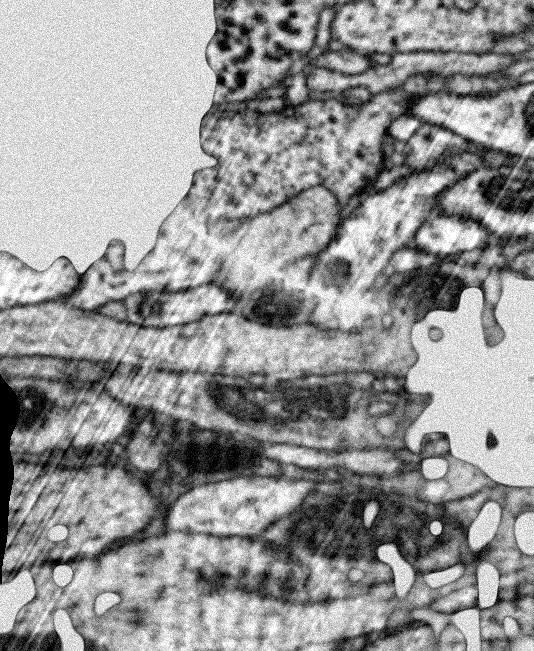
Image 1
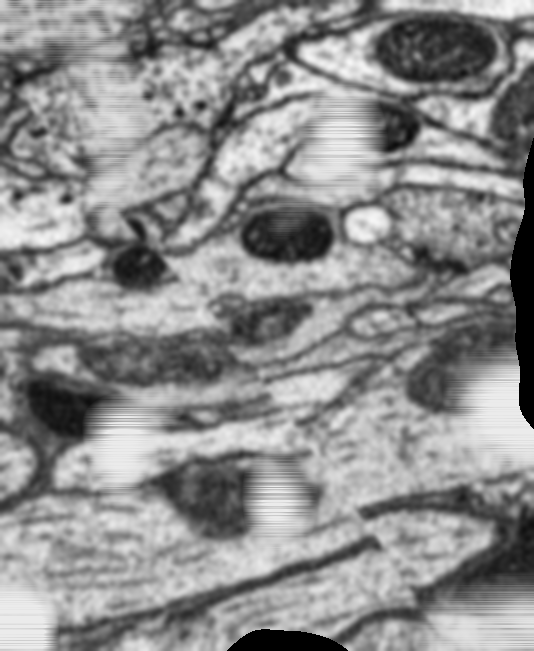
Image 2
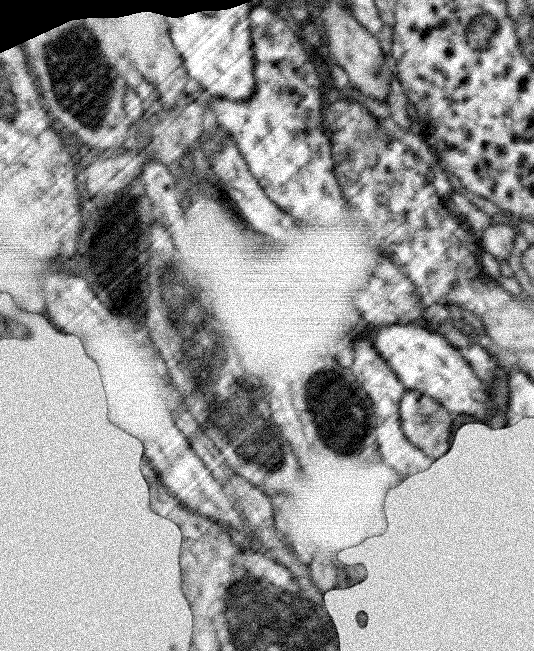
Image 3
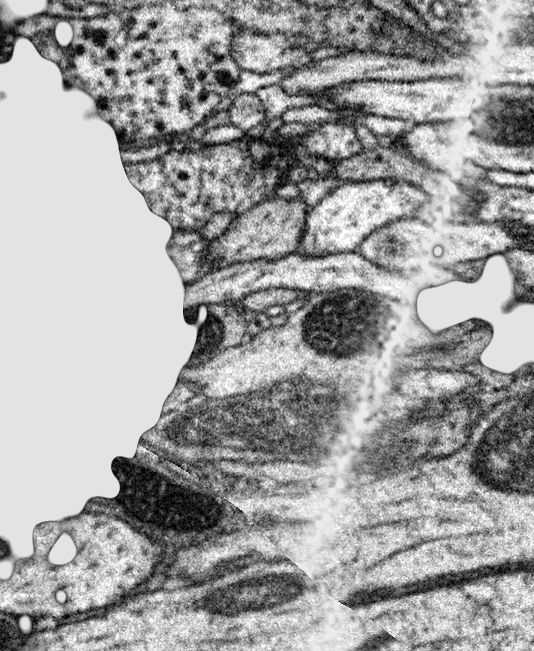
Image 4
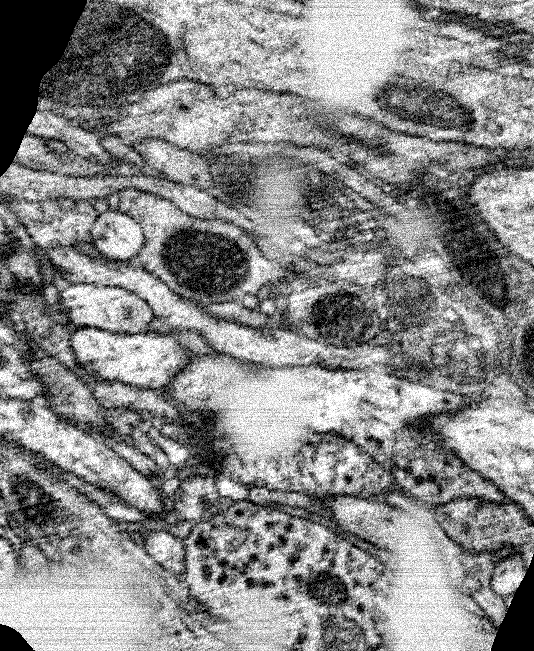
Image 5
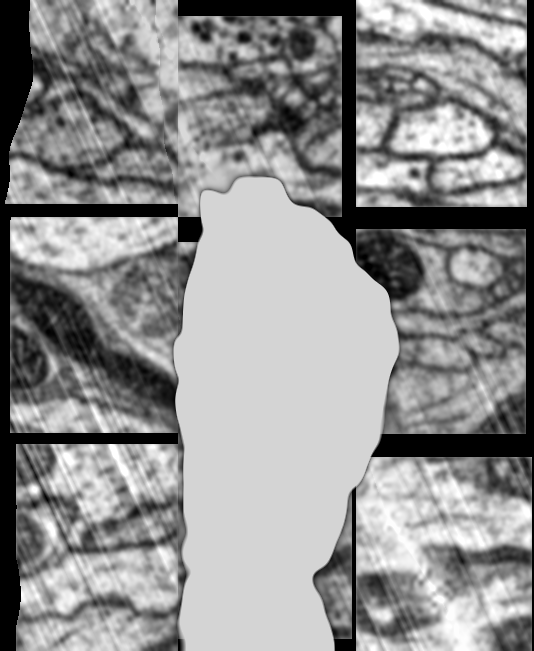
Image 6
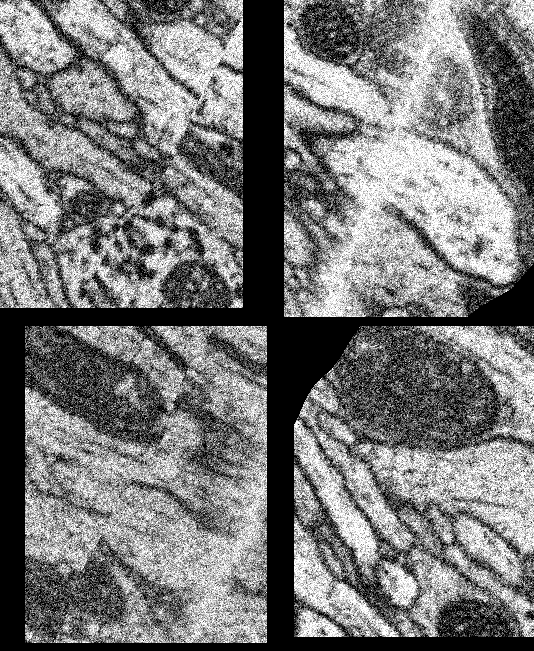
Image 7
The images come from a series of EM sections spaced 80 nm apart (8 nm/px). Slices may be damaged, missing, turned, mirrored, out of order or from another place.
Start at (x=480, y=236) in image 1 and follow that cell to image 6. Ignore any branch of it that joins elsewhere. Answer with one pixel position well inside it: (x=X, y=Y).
(x=497, y=166)

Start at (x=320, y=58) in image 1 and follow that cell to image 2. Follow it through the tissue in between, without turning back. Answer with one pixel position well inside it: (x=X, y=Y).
(x=207, y=1)

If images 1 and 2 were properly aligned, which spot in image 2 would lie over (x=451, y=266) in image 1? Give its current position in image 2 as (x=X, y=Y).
(x=313, y=202)

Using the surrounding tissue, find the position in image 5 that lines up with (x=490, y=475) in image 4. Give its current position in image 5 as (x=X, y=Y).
(x=156, y=45)

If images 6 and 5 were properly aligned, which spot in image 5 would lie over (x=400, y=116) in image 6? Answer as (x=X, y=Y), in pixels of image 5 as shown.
(x=150, y=385)

